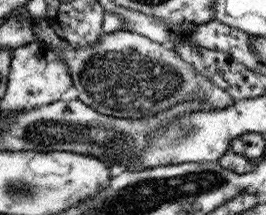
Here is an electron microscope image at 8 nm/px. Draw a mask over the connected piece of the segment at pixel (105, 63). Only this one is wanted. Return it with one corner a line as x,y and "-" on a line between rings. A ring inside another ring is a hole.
46,18
31,19
37,42
49,48
61,49
63,60
69,66
69,74
73,78
73,86
78,91
77,100
103,115
121,119
151,117
185,99
205,101
205,104
219,109
235,102
227,90
219,88
211,78
197,72
193,64
185,62
176,49
169,49
143,34
129,30
103,33
97,41
73,48
53,31

